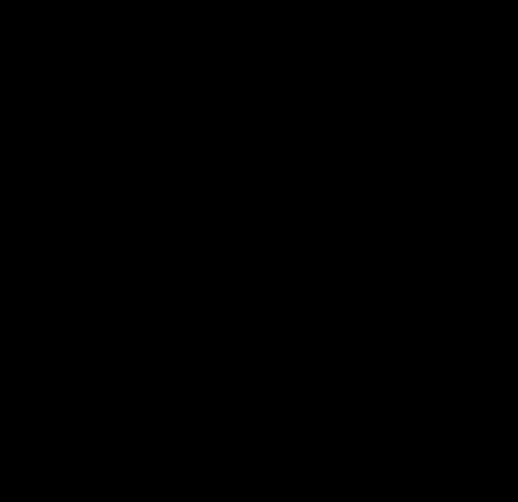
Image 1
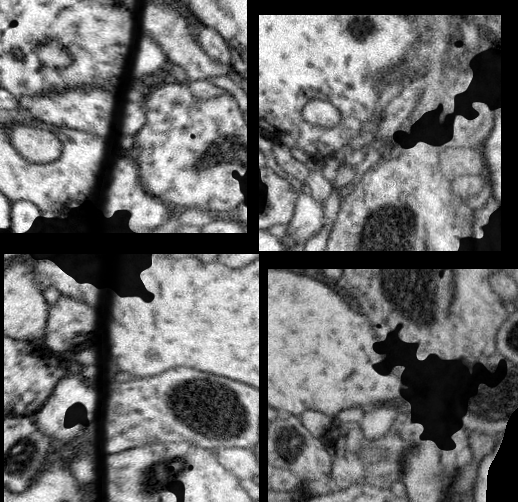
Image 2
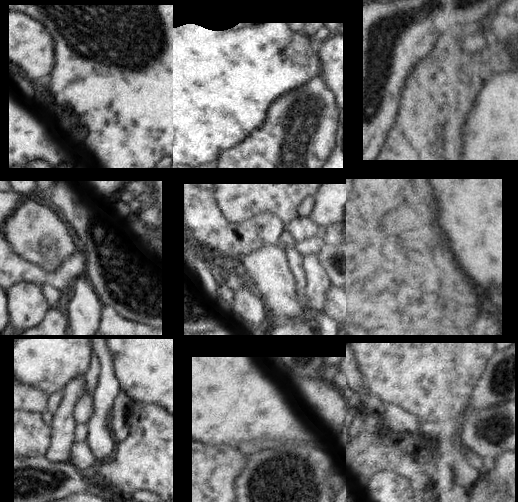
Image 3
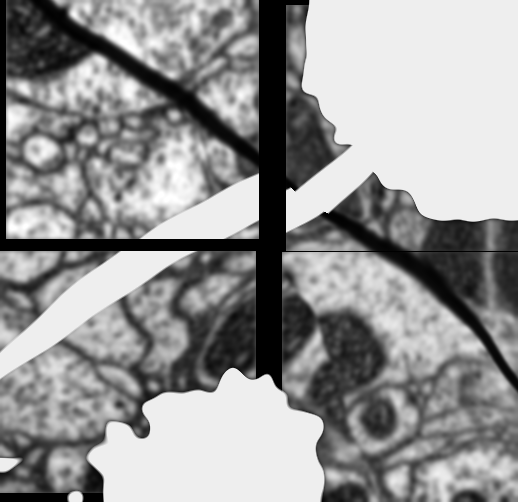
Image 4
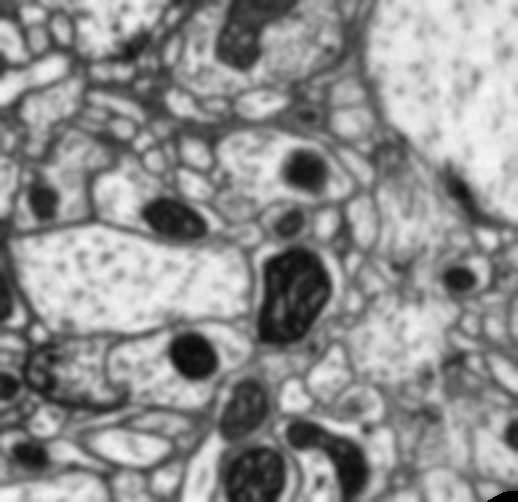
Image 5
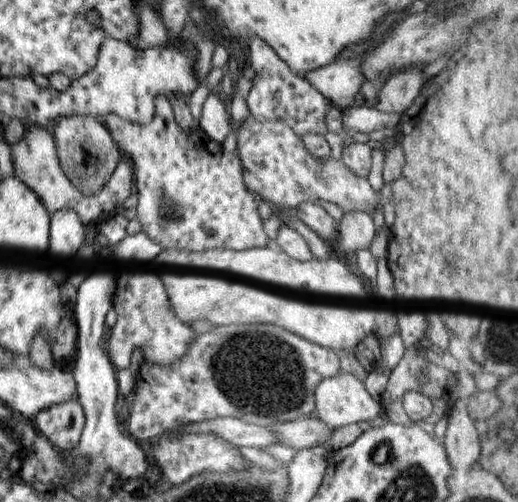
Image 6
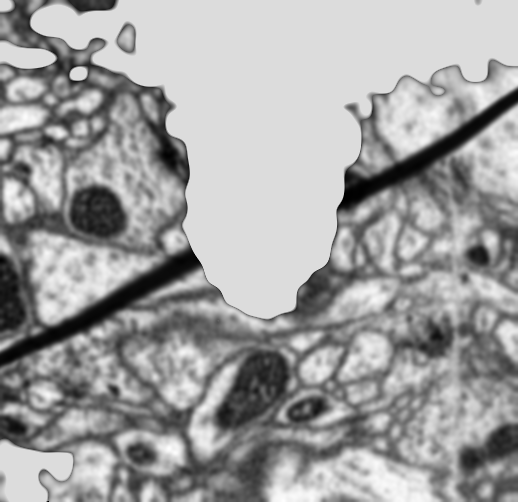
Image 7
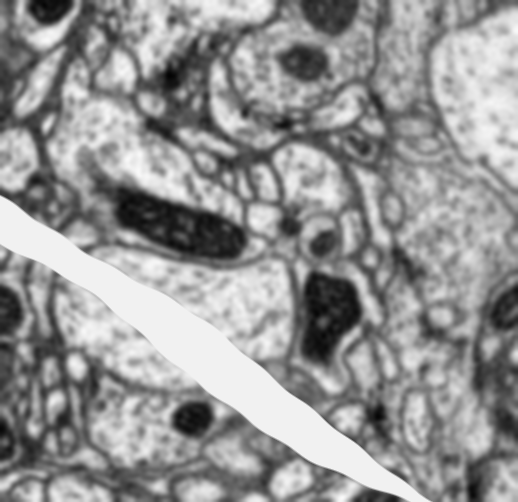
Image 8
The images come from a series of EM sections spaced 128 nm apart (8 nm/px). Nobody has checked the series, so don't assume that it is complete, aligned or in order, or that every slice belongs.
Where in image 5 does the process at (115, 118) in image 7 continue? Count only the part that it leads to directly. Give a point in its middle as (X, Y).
(61, 193)

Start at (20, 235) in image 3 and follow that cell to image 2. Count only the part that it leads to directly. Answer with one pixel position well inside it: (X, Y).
(34, 145)

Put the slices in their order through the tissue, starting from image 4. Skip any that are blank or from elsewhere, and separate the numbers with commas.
4, 2, 6, 3, 8, 5, 7

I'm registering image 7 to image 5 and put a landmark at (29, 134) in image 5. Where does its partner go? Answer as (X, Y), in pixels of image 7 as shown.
(70, 152)

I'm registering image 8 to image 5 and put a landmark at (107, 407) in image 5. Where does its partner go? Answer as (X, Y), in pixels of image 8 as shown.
(93, 467)

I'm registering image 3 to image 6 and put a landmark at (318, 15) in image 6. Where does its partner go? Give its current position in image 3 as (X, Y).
(248, 115)

